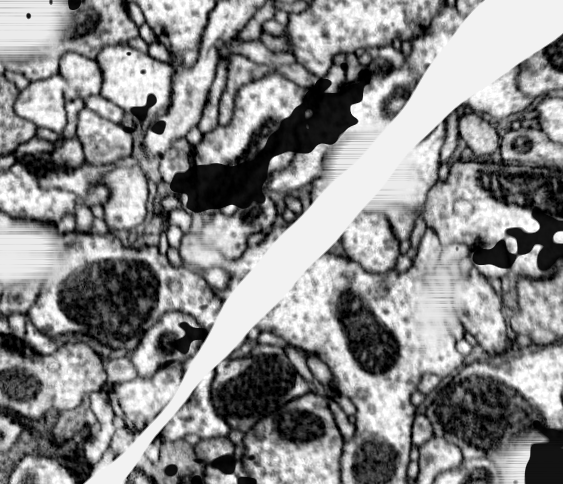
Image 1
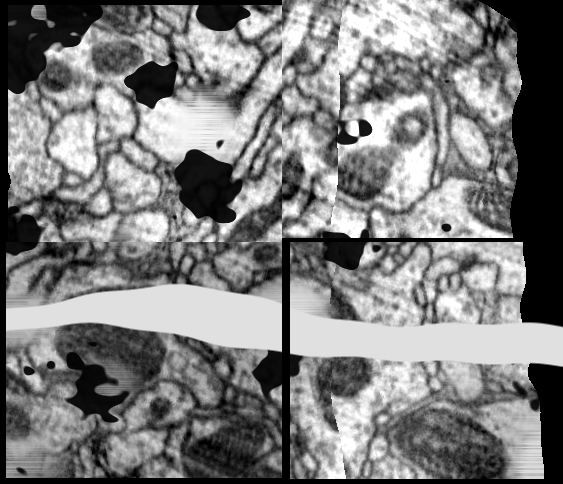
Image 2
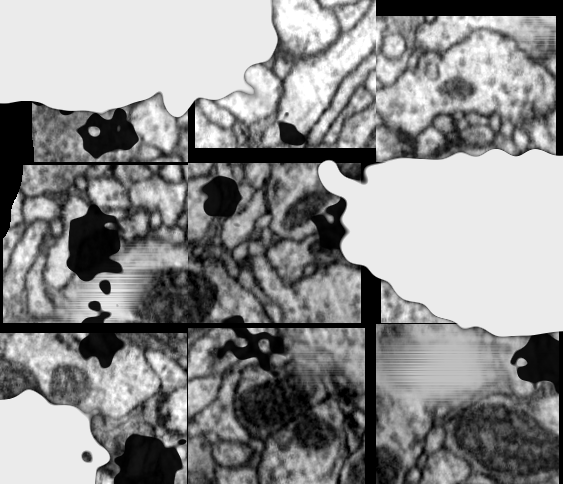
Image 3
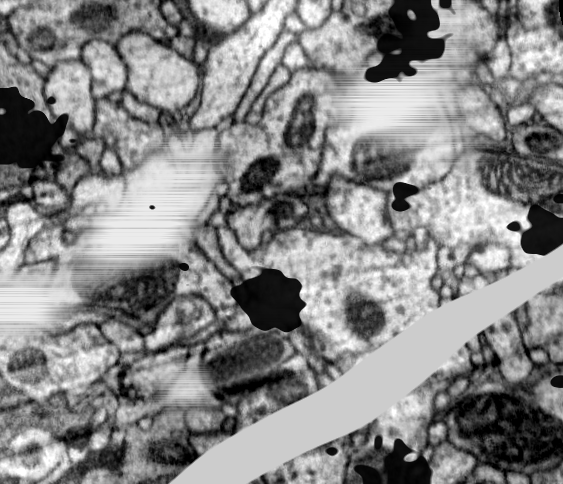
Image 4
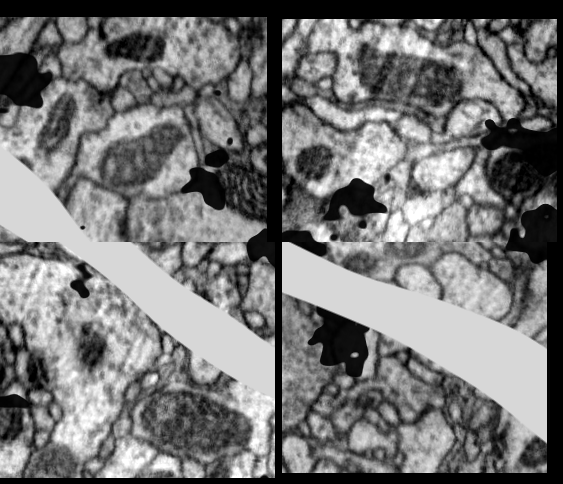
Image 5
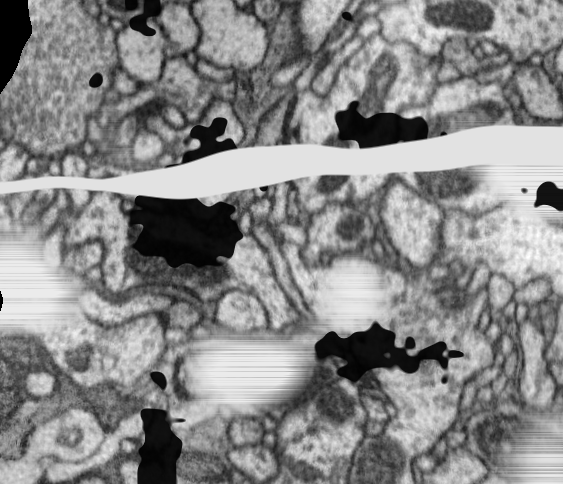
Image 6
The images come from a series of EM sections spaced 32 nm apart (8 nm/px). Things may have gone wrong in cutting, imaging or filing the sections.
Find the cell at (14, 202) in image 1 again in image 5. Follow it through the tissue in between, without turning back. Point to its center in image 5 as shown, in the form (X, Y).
(321, 427)

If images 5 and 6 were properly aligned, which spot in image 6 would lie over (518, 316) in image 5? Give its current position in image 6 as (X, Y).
(275, 65)

